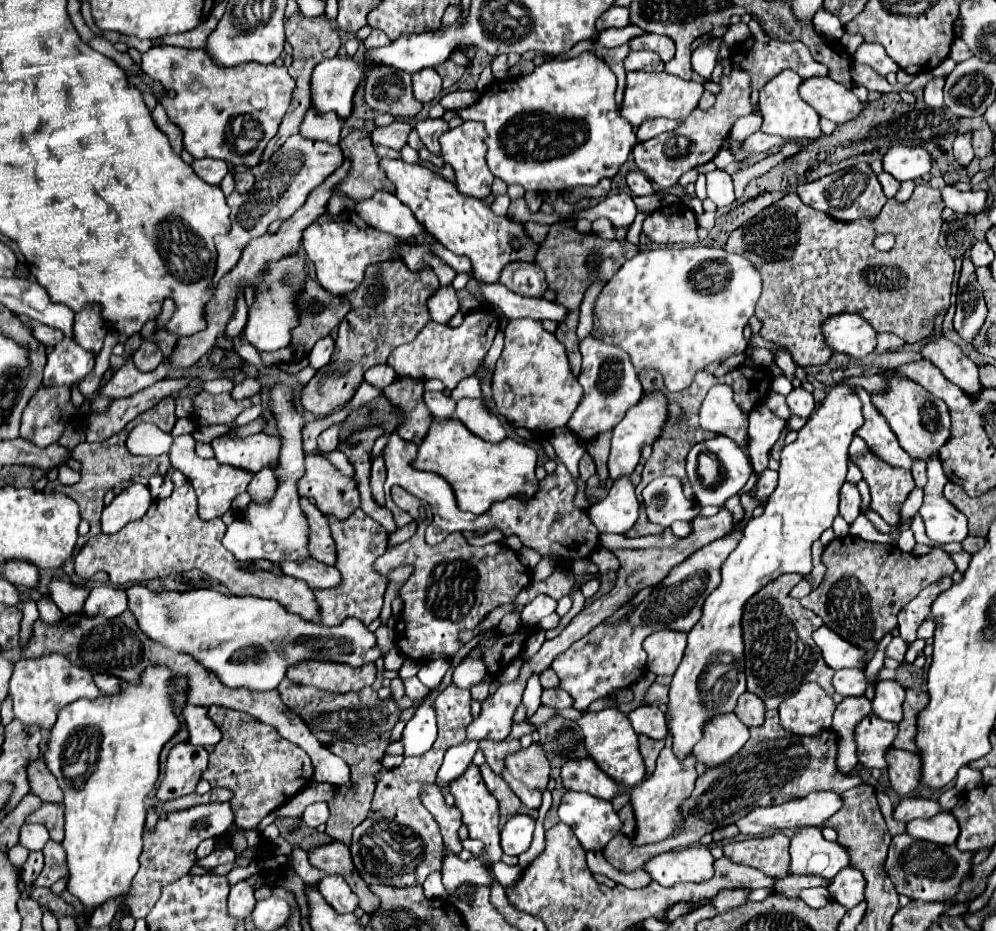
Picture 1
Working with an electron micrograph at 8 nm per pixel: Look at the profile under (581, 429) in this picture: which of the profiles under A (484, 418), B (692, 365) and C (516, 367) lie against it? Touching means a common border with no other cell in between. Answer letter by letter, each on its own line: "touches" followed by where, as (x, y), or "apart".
A: apart
B: touches (617, 347)
C: touches (579, 402)

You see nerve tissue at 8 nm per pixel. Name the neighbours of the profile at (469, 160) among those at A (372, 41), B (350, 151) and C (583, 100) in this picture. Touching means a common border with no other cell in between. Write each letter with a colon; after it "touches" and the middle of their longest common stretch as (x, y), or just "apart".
A: apart
B: apart
C: touches (484, 142)

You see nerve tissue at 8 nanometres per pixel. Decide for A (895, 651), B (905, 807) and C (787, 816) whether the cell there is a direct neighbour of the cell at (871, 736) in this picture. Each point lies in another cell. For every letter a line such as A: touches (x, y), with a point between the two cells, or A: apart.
A: apart
B: apart
C: apart

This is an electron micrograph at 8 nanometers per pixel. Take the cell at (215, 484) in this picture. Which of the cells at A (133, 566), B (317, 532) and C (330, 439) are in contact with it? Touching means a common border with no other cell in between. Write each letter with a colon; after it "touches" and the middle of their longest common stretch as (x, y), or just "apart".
A: touches (196, 504)
B: apart
C: apart

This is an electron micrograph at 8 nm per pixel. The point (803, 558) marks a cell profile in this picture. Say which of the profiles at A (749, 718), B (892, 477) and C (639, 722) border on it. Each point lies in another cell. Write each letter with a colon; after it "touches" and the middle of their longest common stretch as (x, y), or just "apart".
A: touches (737, 700)
B: touches (848, 450)
C: touches (666, 726)

